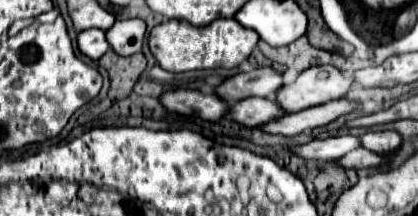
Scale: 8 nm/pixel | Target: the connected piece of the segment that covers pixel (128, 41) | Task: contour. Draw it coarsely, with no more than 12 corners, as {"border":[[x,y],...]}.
{"border":[[115,21],[105,33],[123,57],[141,51],[145,21]]}

